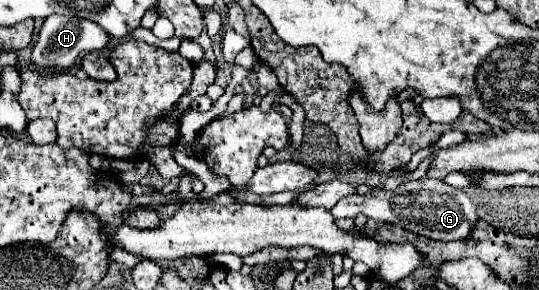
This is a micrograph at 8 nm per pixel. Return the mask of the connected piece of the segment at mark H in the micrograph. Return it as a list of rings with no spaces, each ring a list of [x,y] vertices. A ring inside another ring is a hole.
[[[48,16],[44,20],[44,26],[38,34],[38,42],[32,48],[32,64],[38,68],[56,68],[56,70],[68,70],[78,64],[78,60],[92,52],[92,50],[104,50],[110,44],[110,36],[106,30],[98,28],[98,24],[90,20],[82,20],[78,16]]]

